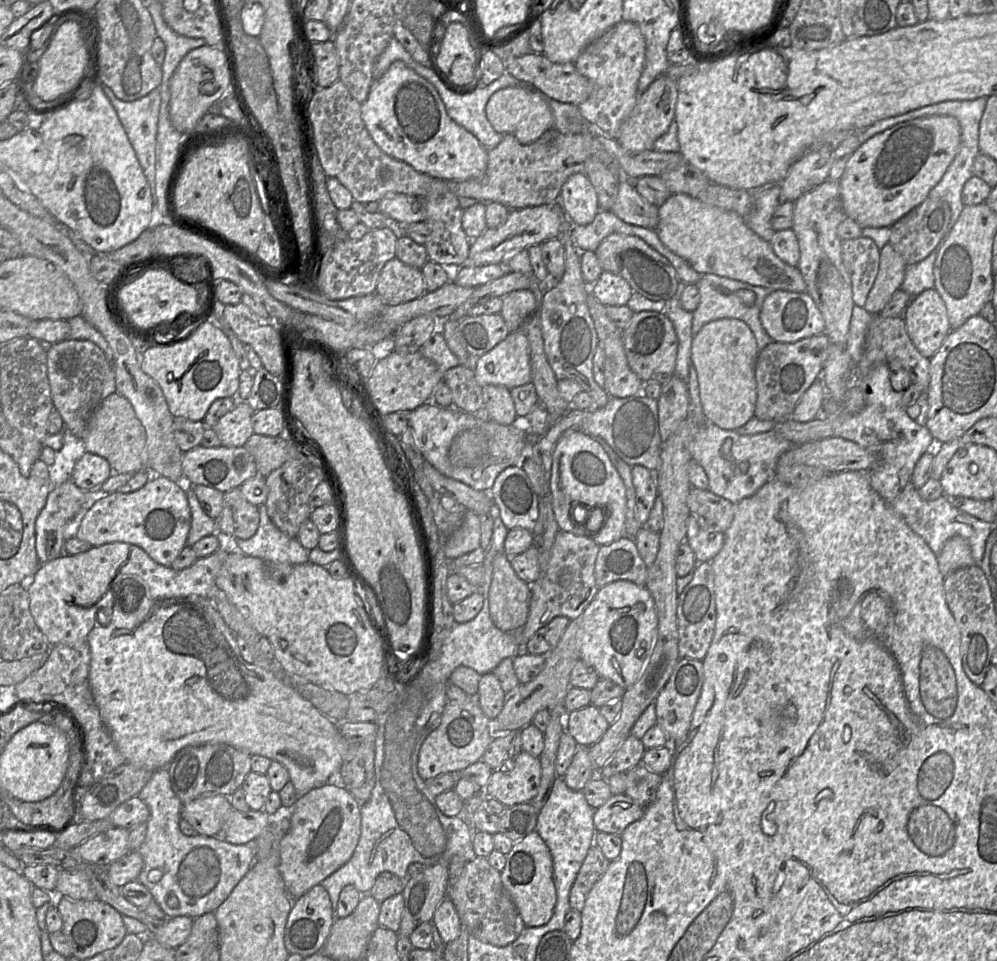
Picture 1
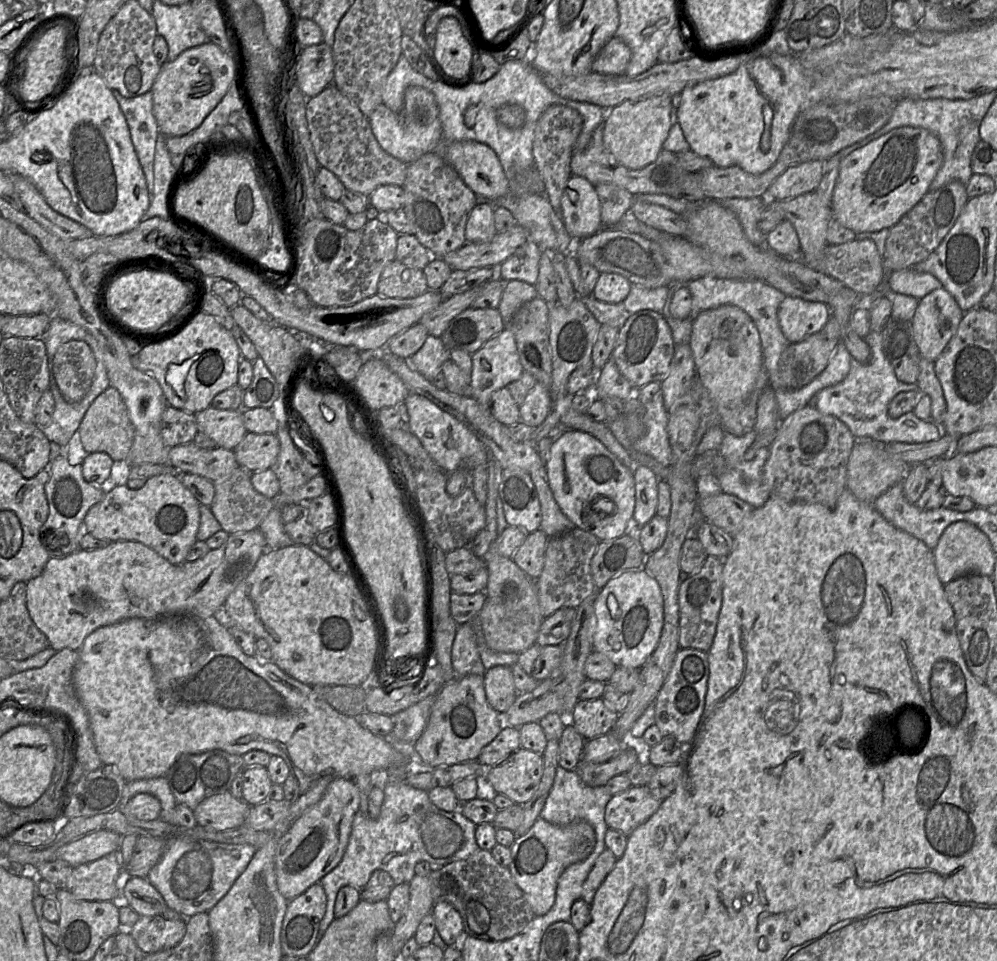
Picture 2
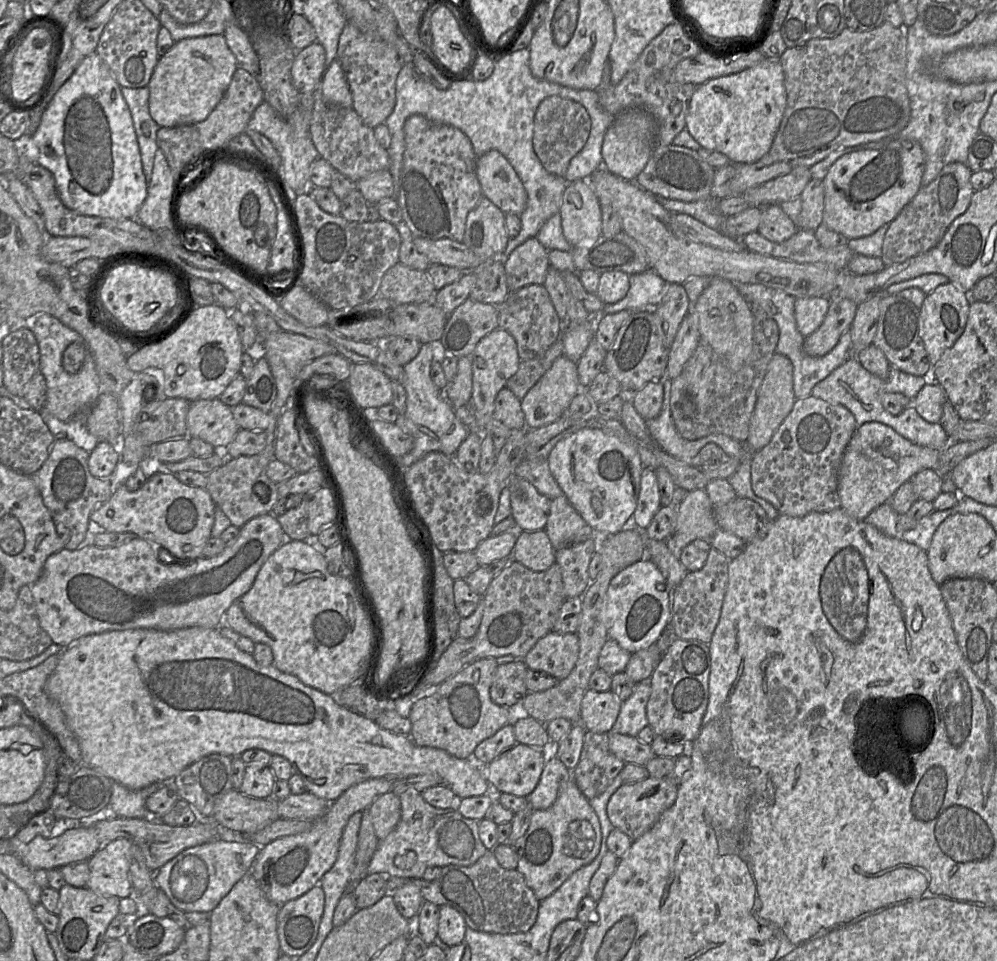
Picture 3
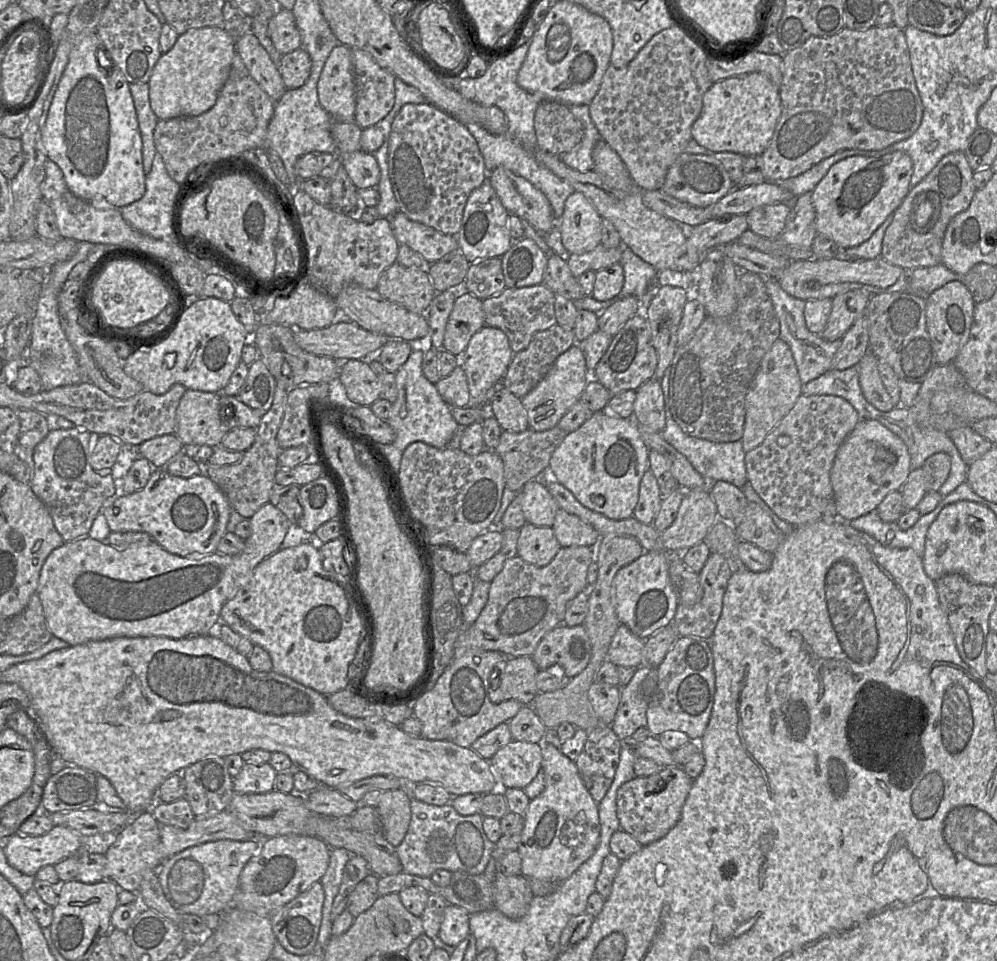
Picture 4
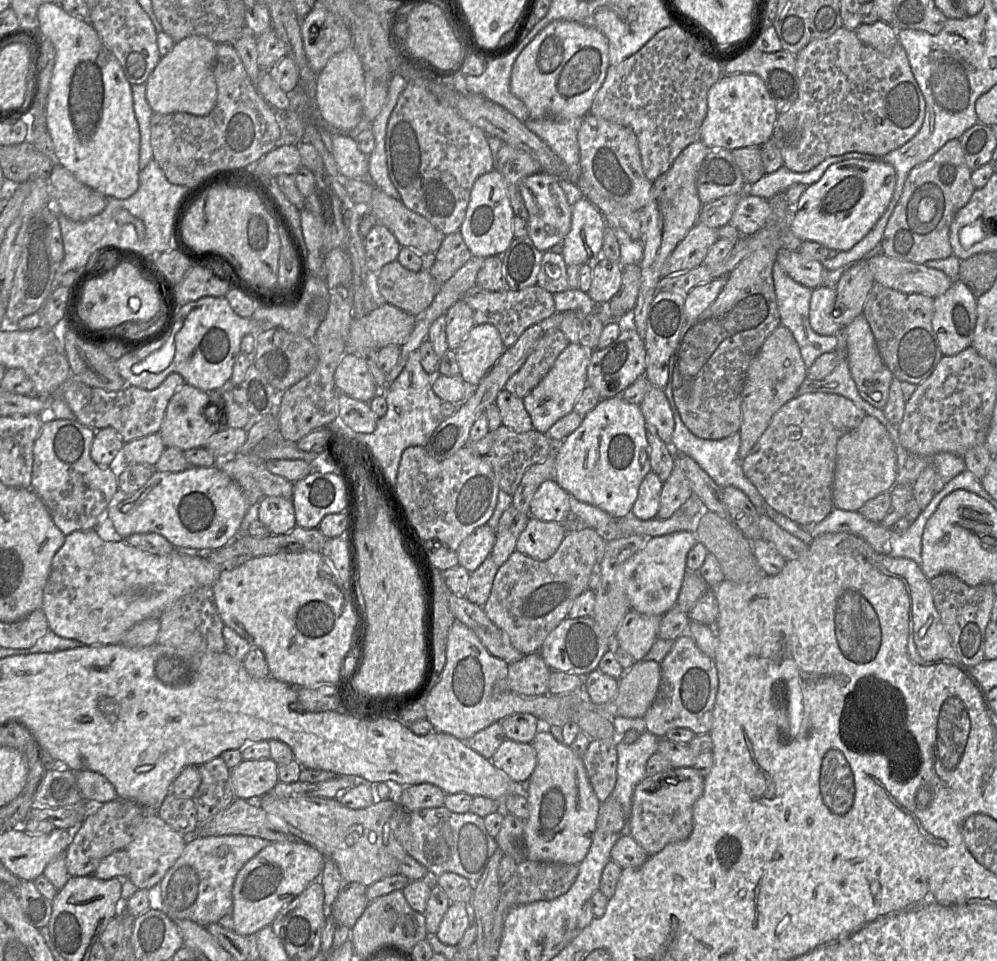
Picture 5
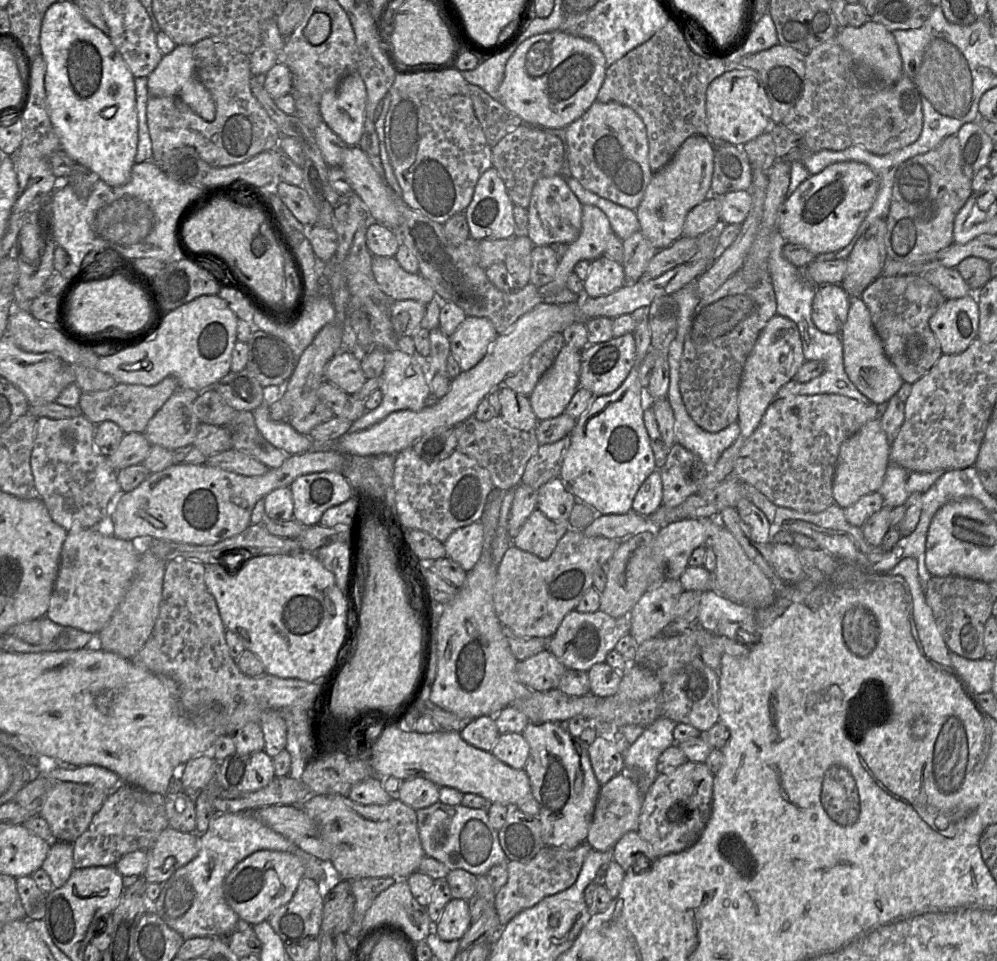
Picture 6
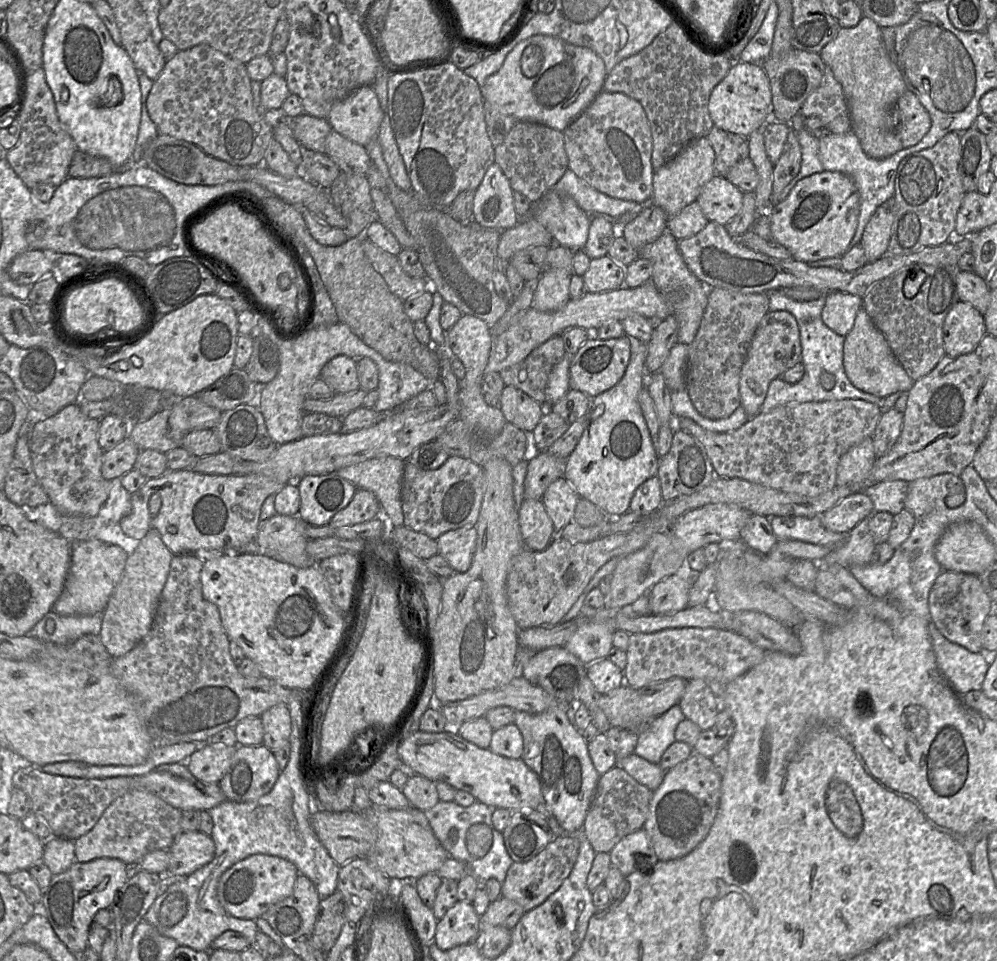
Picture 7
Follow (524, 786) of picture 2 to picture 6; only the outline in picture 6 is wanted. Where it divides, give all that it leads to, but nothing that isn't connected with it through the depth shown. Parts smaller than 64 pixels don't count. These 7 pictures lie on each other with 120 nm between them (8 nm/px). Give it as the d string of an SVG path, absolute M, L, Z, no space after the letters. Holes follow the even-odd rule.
M522 733L500 734L491 753L514 769L524 769L530 747Z

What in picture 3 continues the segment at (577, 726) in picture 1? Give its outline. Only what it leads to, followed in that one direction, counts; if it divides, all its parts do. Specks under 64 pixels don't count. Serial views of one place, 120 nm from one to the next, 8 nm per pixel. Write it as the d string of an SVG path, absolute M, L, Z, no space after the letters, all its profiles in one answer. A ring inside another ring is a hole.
M588 689L581 702L580 723L586 731L609 733L618 717L622 701L612 691Z

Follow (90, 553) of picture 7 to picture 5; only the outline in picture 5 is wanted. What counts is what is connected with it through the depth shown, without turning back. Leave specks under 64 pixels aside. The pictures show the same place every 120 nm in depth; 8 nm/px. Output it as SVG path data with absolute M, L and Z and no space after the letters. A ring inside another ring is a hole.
M95 530L89 531L73 531L65 537L65 542L53 557L52 567L47 584L43 591L42 610L46 616L49 629L57 636L67 639L76 640L82 645L108 645L120 643L126 632L135 624L151 618L158 618L178 599L190 594L201 587L212 587L218 579L223 567L207 559L201 553L208 551L198 551L195 549L176 549L170 554L156 555L144 550L138 549L127 544L124 540L116 542L107 542L102 540Z

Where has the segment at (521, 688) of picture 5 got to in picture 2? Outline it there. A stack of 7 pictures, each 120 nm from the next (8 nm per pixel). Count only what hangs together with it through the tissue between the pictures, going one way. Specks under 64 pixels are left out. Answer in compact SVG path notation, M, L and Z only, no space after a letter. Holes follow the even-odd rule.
M494 666L486 670L483 678L488 704L498 713L506 712L518 695L511 667Z

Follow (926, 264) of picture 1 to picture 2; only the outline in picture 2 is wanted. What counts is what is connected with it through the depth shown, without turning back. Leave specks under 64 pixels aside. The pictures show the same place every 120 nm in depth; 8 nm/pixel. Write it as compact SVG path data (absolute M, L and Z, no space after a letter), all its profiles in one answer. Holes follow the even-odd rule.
M905 268L889 272L886 286L893 292L912 296L920 300L933 290L943 287L932 274L919 272L913 268Z

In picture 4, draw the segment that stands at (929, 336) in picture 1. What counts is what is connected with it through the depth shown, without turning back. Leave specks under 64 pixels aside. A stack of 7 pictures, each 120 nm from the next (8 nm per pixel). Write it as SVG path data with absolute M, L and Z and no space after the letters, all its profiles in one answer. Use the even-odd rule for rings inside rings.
M960 280L951 281L926 298L926 327L936 354L938 365L952 363L965 345L973 322L975 301Z

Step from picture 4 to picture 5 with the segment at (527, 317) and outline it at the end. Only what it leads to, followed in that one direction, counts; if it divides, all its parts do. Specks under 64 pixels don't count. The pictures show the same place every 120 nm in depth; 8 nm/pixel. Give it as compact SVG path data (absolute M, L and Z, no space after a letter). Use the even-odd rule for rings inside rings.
M538 285L498 292L474 286L461 299L473 310L475 325L492 324L498 329L506 348L513 346L526 329L556 312L553 294Z

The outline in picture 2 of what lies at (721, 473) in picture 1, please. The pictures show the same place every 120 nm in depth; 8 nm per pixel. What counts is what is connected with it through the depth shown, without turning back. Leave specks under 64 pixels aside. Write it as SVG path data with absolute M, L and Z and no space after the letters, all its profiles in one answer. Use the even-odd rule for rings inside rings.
M751 430L742 436L735 436L728 432L723 432L720 441L719 453L726 461L726 470L718 476L718 481L723 493L732 494L741 500L749 503L753 508L761 507L770 497L770 492L766 490L765 476L763 474L763 467L770 455L770 449L763 447L756 451L755 456L751 460L744 459L744 452L750 448L755 441L757 433Z

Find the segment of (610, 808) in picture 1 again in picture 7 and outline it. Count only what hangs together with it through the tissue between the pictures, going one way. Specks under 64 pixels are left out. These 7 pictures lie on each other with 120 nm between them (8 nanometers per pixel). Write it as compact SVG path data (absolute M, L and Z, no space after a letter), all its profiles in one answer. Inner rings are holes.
M696 752L666 771L663 782L653 793L643 826L660 861L682 858L705 839L718 812L721 784L722 777L711 758Z

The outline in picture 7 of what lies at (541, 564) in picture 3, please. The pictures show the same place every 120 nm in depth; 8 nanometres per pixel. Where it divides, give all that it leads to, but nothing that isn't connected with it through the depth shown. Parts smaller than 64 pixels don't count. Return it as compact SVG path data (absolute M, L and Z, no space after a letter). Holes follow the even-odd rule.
M524 498L518 514L521 538L530 551L543 552L559 534L555 533L541 499Z

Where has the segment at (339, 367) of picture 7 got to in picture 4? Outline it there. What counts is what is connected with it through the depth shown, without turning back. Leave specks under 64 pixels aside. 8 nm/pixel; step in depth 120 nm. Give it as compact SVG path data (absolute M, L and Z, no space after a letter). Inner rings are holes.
M349 359L341 362L339 379L348 399L354 404L370 407L381 399L381 382L368 360Z

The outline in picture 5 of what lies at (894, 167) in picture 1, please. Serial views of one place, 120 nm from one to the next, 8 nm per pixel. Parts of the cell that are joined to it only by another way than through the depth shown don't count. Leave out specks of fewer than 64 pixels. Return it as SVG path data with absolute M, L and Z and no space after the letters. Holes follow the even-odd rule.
M849 159L834 163L819 181L806 187L792 210L790 233L800 241L815 241L830 250L850 250L886 211L895 186L896 171L886 162Z

